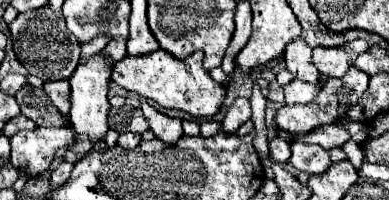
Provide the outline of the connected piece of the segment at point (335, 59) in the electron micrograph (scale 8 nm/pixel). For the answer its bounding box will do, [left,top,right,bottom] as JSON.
[312,39,368,77]

